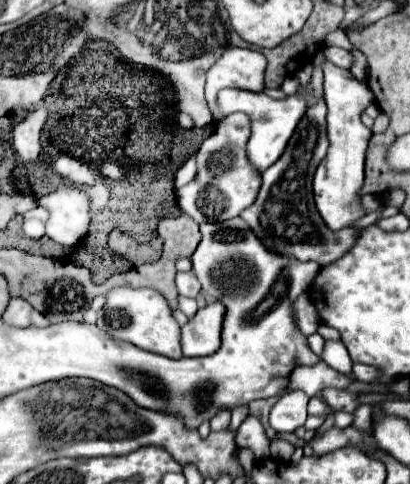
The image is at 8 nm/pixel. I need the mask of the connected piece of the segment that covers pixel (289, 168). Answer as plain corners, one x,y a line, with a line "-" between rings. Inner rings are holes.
324,97
316,99
300,119
294,135
288,141
282,157
262,173
262,185
256,201
246,207
240,217
250,225
254,235
264,243
266,249
278,255
288,255
300,261
316,261
320,265
332,263
342,257
348,247
354,243
358,229
332,231
320,217
314,195
312,195
312,177
318,163
328,151
328,131
326,131
326,103
-
342,233
342,241
340,241

